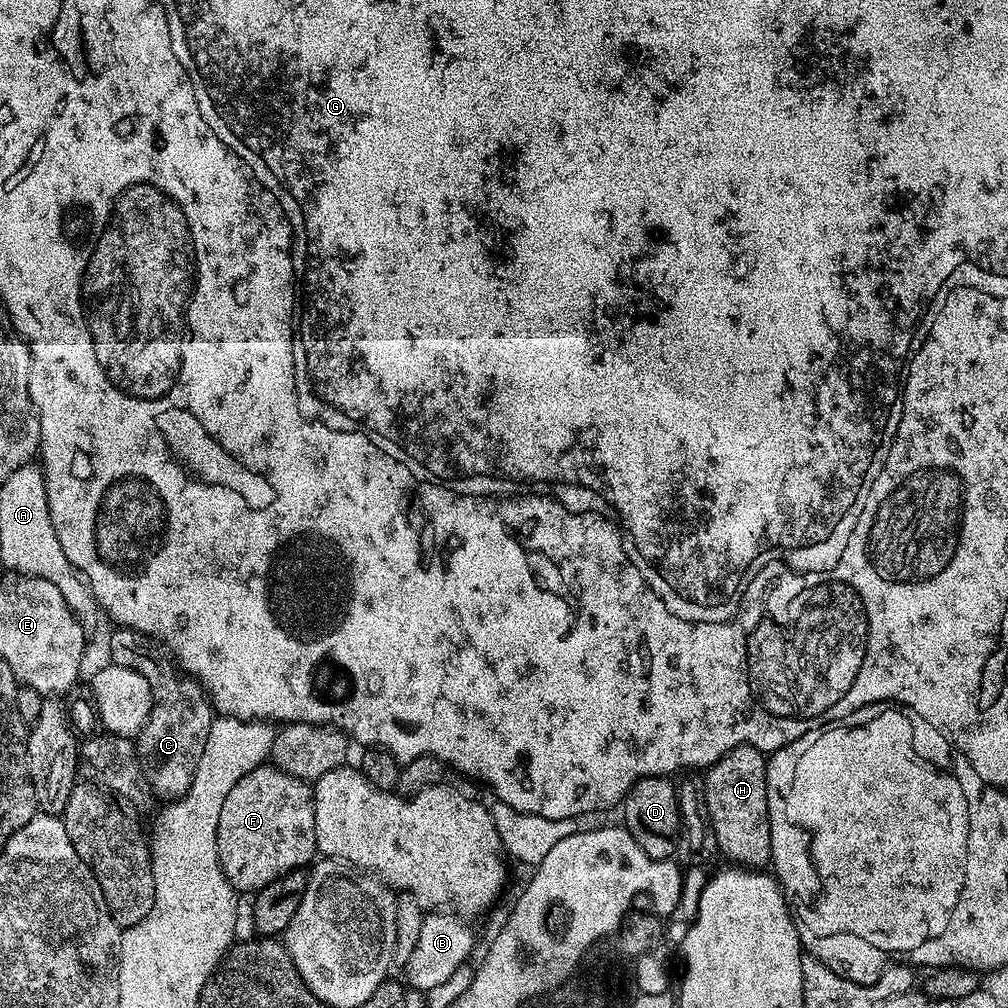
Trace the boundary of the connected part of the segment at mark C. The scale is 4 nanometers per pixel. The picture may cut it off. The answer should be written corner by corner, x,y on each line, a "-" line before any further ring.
117,627
116,632
108,636
108,657
107,659
118,666
132,668
146,682
150,682
152,691
152,709
148,715
148,721
139,736
135,737
134,743
136,753
143,767
143,779
147,787
152,787
160,796
164,798
179,798
187,794
190,786
194,782
194,770
198,770
198,758
202,758
202,750
206,746
206,738
210,734
210,726
214,719
214,709
208,695
204,693
204,687
185,674
171,659
159,656
150,643
149,637
142,635
134,628

